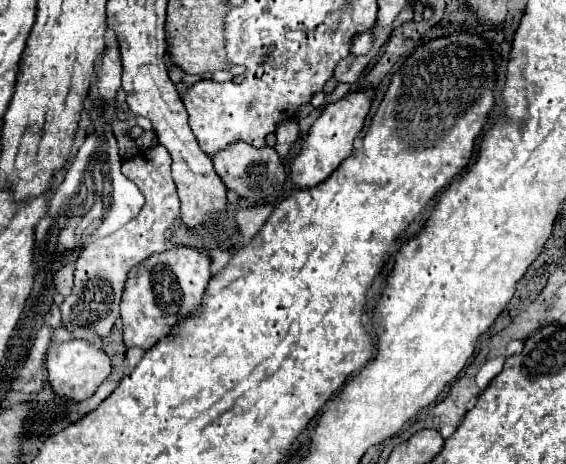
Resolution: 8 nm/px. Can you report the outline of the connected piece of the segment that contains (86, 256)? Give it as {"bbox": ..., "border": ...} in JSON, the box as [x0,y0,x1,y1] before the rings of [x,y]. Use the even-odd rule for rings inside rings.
{"bbox":[62,144,180,340],"border":[[[162,144],[146,150],[144,154],[134,156],[132,160],[126,160],[122,164],[122,172],[138,186],[138,190],[146,198],[146,204],[142,206],[140,214],[134,216],[118,232],[90,242],[76,260],[74,290],[70,296],[64,298],[62,324],[68,330],[84,328],[90,332],[90,336],[80,336],[74,332],[72,334],[74,338],[90,340],[94,334],[100,338],[110,334],[112,326],[118,322],[118,304],[128,270],[146,260],[148,256],[152,256],[154,252],[164,252],[168,248],[166,230],[174,224],[174,220],[180,214],[180,200],[174,190],[174,180],[170,174],[170,154]]]}

